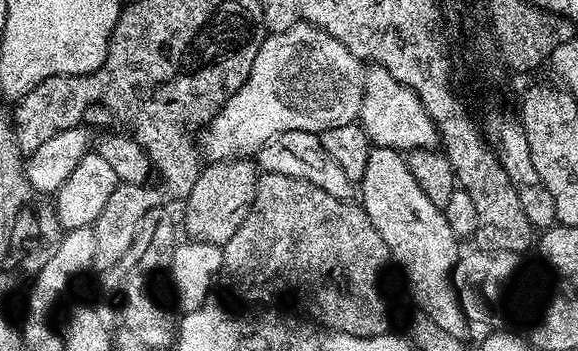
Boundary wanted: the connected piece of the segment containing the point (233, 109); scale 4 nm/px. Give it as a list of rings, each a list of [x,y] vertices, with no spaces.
[[[299,21],[296,25],[292,25],[292,29],[284,29],[284,33],[279,35],[267,34],[263,38],[260,45],[260,53],[256,53],[256,61],[252,61],[252,73],[248,73],[248,81],[244,81],[244,85],[240,85],[240,89],[235,95],[230,95],[226,102],[225,110],[217,111],[212,116],[209,123],[206,124],[200,135],[200,151],[207,160],[227,160],[237,159],[239,157],[257,156],[259,149],[271,139],[277,139],[284,133],[292,133],[293,131],[312,131],[320,133],[324,129],[332,129],[336,125],[348,125],[355,122],[362,113],[362,98],[364,97],[364,89],[366,88],[366,71],[364,70],[363,60],[357,59],[350,50],[344,45],[340,45],[340,41],[336,41],[336,37],[332,37],[328,33],[324,33],[319,27],[313,27],[310,23]]]

